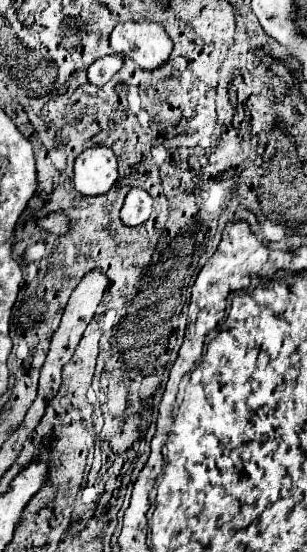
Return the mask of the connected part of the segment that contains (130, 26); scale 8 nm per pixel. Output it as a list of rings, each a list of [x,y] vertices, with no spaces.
[[[123,21],[111,33],[111,49],[133,59],[141,69],[161,69],[173,51],[173,41],[161,23]]]

